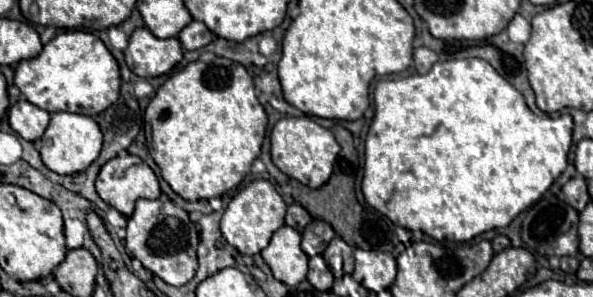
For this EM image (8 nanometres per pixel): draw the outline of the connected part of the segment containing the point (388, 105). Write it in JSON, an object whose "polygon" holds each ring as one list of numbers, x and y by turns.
{"polygon":[[466,58,466,60,446,60,436,62,428,74,414,74,408,78,398,80,380,80,374,88,374,118,366,136,364,152,366,152,366,166,364,166,364,180,362,180,362,194,364,200,378,210,380,214,388,216,394,224,404,226,408,230,422,230,424,234,432,236,434,240,452,240,452,242,466,242,474,236,508,226,522,210,534,204,550,186,552,182,566,170,568,152,572,146,572,130,574,120,570,114,544,114,536,116,526,104,524,96,508,80,504,80,486,60,480,58]]}

